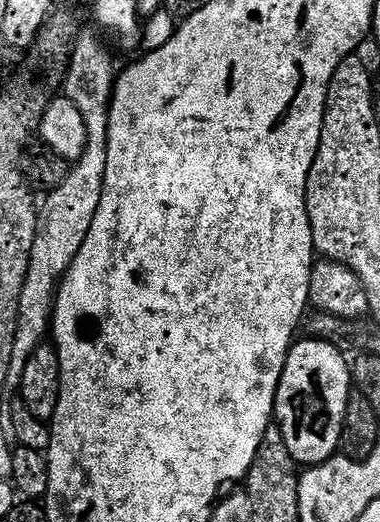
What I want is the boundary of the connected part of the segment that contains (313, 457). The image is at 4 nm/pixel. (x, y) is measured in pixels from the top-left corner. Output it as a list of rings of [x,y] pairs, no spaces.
[[[304,337],[293,342],[288,350],[288,360],[276,390],[276,405],[274,419],[280,427],[278,434],[286,441],[286,449],[295,457],[297,464],[315,465],[324,463],[341,450],[344,433],[344,418],[348,412],[348,403],[354,394],[352,382],[352,368],[345,352],[326,341],[318,341],[311,337]]]

